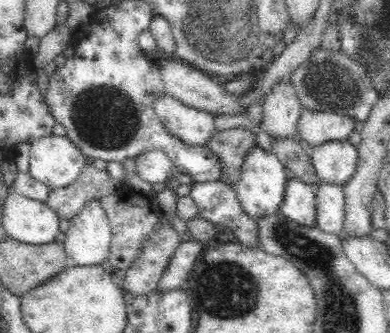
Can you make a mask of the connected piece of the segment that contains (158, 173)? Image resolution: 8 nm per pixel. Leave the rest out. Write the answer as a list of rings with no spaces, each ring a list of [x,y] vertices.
[[[152,150],[140,154],[135,159],[136,175],[141,180],[157,184],[166,181],[171,175],[171,171],[175,170],[173,163],[167,157],[165,152],[160,150]]]

